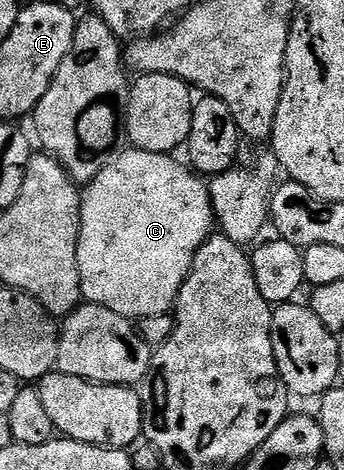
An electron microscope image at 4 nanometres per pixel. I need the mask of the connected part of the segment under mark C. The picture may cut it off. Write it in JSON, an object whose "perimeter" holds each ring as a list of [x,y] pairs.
{"perimeter":[[[124,149],[117,154],[116,158],[106,164],[102,173],[98,173],[98,177],[94,177],[92,183],[83,188],[80,201],[80,236],[78,237],[78,273],[80,274],[80,294],[83,302],[102,305],[106,309],[110,309],[110,313],[118,313],[133,321],[167,315],[175,308],[178,293],[182,289],[186,277],[192,272],[192,262],[198,249],[214,231],[214,216],[208,184],[197,172],[189,169],[183,162],[181,163],[171,154],[163,155],[162,153]]]}

